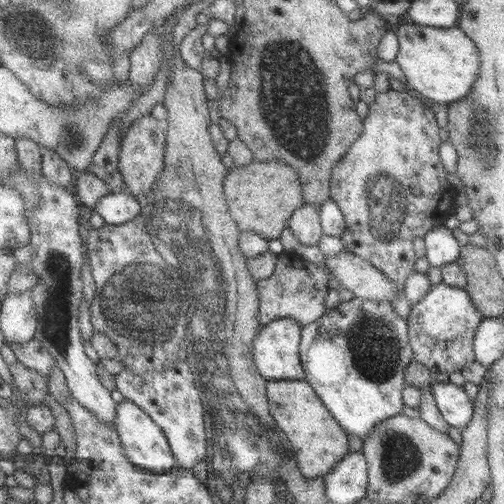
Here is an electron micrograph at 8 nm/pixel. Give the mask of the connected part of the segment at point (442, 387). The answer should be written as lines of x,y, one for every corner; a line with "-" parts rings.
448,381
435,382
431,385
431,389
435,393
437,406
451,426
462,430
472,422
475,401
467,396
464,387

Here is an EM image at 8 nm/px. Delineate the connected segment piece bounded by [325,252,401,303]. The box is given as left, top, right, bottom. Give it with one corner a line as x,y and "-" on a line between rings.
344,252
340,256
325,257
325,265
329,272
339,277
341,287
350,290
355,297
392,303
401,292
401,287
383,271
357,254

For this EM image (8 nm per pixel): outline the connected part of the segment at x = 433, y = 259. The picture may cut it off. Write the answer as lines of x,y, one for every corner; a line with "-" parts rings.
443,225
425,235
426,258
432,266
442,267
456,263
461,255
463,243
453,236
453,229

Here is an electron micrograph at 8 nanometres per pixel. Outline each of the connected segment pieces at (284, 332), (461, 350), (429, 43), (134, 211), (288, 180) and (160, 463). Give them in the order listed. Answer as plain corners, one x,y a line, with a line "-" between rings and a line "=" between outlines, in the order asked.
293,318
277,319
261,327
255,339
255,360
257,368
268,381
306,380
307,371
305,371
300,351
303,330
304,326
=
445,282
435,284
427,293
427,296
412,306
408,323
410,326
410,340
414,348
415,361
420,362
434,372
461,372
469,362
475,362
475,337
483,322
482,312
473,304
469,291
457,286
451,286
=
421,24
397,25
400,41
397,63
404,73
407,85
423,97
439,104
449,105
464,99
473,92
481,71
481,60
475,42
461,27
435,28
=
123,190
103,196
94,212
101,215
105,223
121,225
141,215
142,204
131,192
=
281,160
271,162
253,161
248,165
234,165
227,175
225,181
225,192
228,197
228,204
241,232
258,232
263,238
275,240
281,238
283,230
290,228
293,213
305,204
304,189
300,180
301,174
297,168
=
125,399
118,404
117,424
123,448
127,454
128,460
136,466
142,467
146,471
154,474
166,474
178,467
177,457
173,455
172,448
165,435
165,431
161,428
157,421
154,421
149,413
135,404
131,399

